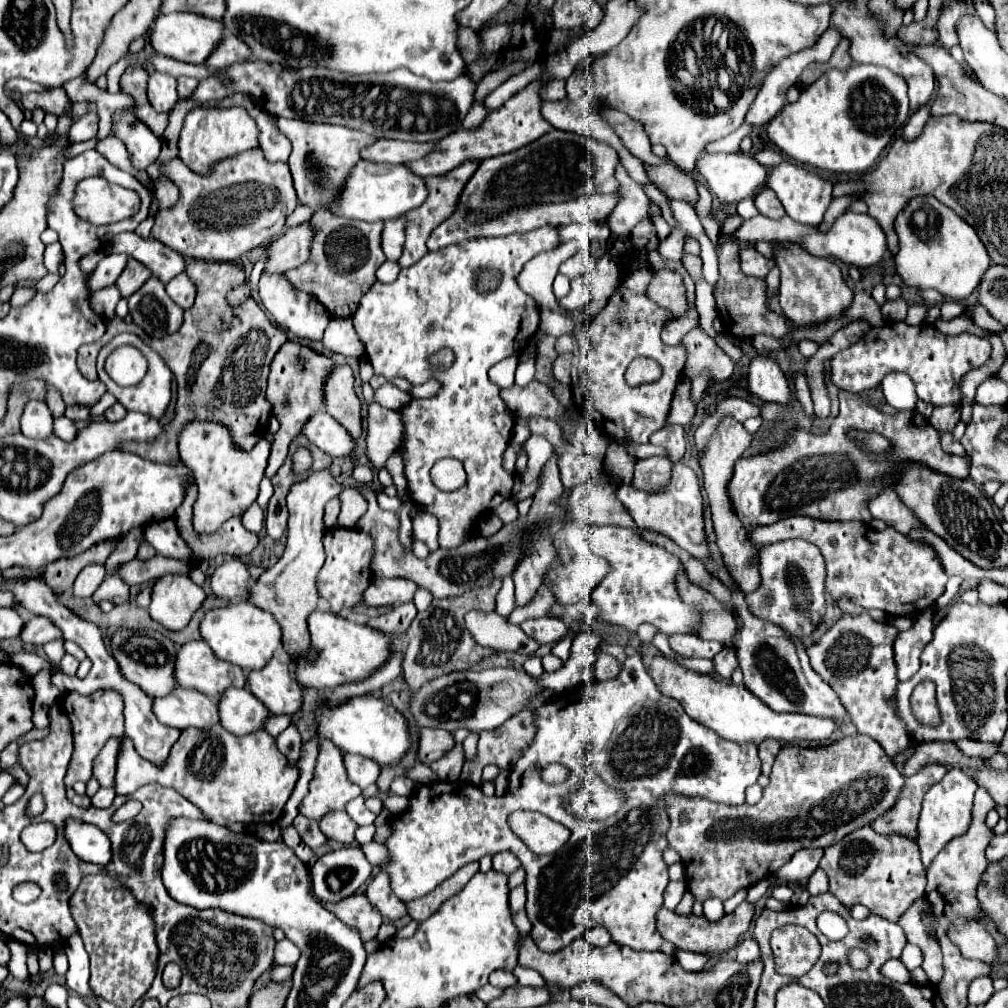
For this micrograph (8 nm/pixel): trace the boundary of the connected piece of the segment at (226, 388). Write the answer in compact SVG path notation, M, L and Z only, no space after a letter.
M193 259L185 271L197 285L197 299L195 305L185 311L183 325L177 333L165 339L151 339L133 323L113 317L107 323L105 335L97 343L83 345L77 353L77 365L87 379L97 379L95 359L103 343L109 343L115 335L125 331L137 333L161 355L177 379L175 419L165 427L165 435L155 443L123 443L121 449L165 465L179 463L177 439L183 425L191 421L219 421L221 425L227 425L235 447L245 451L249 451L263 437L263 425L271 419L271 403L265 399L269 363L275 351L285 343L285 331L273 325L253 299L247 299L241 305L231 305L227 301L227 291L233 289L233 283L235 287L245 285L245 271L239 265Z

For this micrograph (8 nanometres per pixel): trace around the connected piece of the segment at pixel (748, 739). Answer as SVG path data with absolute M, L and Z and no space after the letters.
M643 645L641 655L649 673L657 681L661 693L675 697L691 719L699 721L707 729L713 729L723 739L729 739L735 743L755 743L755 745L759 745L765 739L775 739L785 743L825 741L831 737L835 729L835 723L831 719L809 717L801 713L775 713L765 703L761 703L751 691L747 691L743 685L717 681L711 675L701 675L697 671L685 669L679 663L665 657L655 645Z

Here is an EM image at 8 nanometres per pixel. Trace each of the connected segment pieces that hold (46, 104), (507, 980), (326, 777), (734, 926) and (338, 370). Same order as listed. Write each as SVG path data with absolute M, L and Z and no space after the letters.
M53 87L43 93L27 93L21 97L21 103L25 109L33 111L35 107L43 107L43 111L51 111L55 115L61 115L65 107L69 105L69 97L63 87Z
M497 969L495 973L491 973L489 983L491 983L491 985L495 985L495 987L501 987L501 989L507 989L507 987L515 985L515 983L517 983L517 979L515 979L513 971L507 971L507 969Z
M329 739L321 741L315 777L309 787L309 795L303 799L299 811L317 821L329 811L343 811L351 799L361 795L361 789L347 777L343 751Z
M741 903L733 913L725 915L723 919L711 923L707 921L707 917L697 917L697 915L677 915L675 911L669 911L665 907L659 909L657 913L657 929L663 935L663 939L671 941L677 949L683 951L695 951L695 953L723 953L731 947L737 945L737 941L745 935L745 931L749 929L749 923L755 915L755 905L751 903Z
M337 365L325 385L325 405L333 419L337 419L353 437L359 437L363 431L361 401L355 395L353 381L351 367Z

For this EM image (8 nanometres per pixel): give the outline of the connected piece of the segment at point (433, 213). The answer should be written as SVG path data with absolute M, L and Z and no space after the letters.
M467 161L467 163L463 163L457 169L453 169L447 175L441 175L441 177L425 177L427 179L427 187L429 187L429 197L427 197L427 201L419 209L413 209L407 215L407 231L405 231L407 233L407 241L405 241L405 247L403 247L403 255L397 261L401 269L407 269L407 267L415 265L423 255L427 255L427 245L425 245L427 243L427 237L431 235L431 231L443 219L447 219L453 213L453 209L455 209L455 205L459 201L459 195L461 195L459 189L465 187L465 183L469 181L469 177L475 173L477 165L479 165L477 161Z

